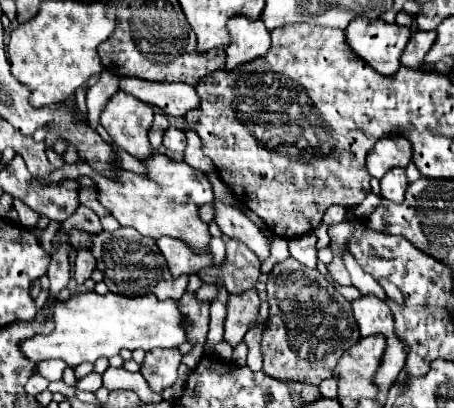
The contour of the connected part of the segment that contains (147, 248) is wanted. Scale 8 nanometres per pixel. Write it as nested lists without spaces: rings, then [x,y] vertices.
[[[119,227],[117,231],[103,231],[99,235],[93,235],[91,253],[97,257],[97,269],[103,273],[103,281],[111,293],[129,295],[129,297],[141,297],[153,293],[161,301],[163,299],[179,301],[181,295],[185,293],[187,279],[173,279],[173,275],[169,275],[167,265],[161,259],[151,259],[151,249],[157,249],[155,239],[143,237],[135,229]]]

